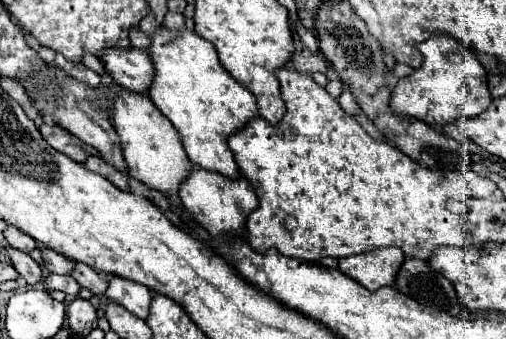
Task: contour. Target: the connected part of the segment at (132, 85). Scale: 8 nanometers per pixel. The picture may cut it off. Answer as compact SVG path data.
M110 49L110 51L104 51L102 55L102 61L106 65L106 71L112 75L112 79L126 87L128 91L134 91L134 93L146 93L150 89L150 83L154 81L154 63L150 63L150 53L146 51L138 51L138 49Z

